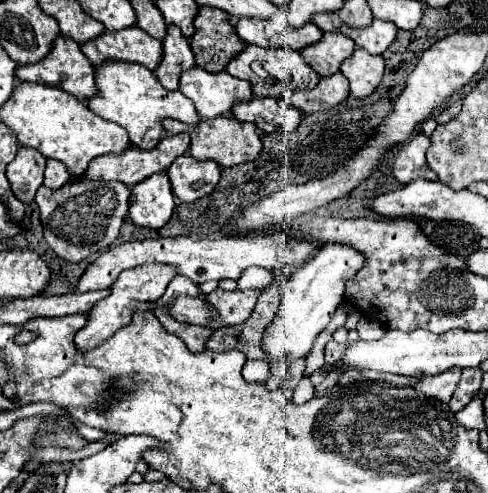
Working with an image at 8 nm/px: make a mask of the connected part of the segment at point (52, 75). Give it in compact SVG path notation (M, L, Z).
M59 36L51 48L51 52L39 62L39 64L29 64L29 66L19 66L15 76L21 82L35 82L35 84L47 84L47 86L55 86L61 88L65 92L69 92L71 96L79 98L81 102L87 102L89 98L93 98L97 94L97 86L95 86L95 70L91 66L91 62L87 60L87 56L81 52L79 44L75 44L73 40L67 40L67 36Z

